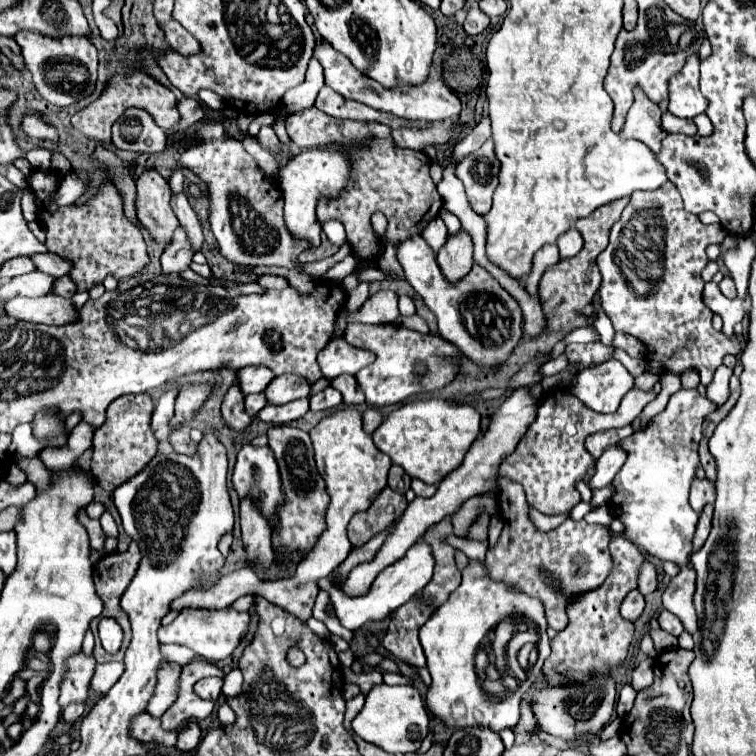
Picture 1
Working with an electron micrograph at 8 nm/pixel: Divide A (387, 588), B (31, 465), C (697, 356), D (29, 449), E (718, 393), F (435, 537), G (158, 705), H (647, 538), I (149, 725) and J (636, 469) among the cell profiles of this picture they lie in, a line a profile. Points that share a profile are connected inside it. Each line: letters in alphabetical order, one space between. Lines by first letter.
A
B
C
D
E
F
G
H J
I

